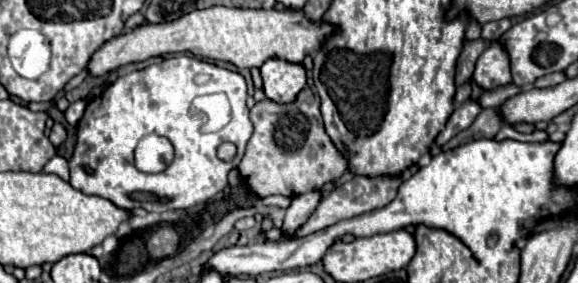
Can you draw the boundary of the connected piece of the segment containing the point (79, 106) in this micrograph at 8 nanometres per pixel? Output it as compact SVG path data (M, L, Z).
M80 99L70 104L70 106L64 112L65 119L69 125L76 126L78 124L85 112L87 103L88 102L85 99Z

